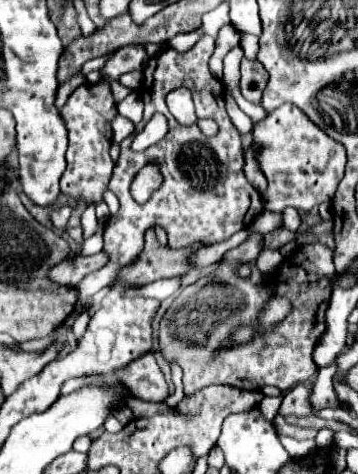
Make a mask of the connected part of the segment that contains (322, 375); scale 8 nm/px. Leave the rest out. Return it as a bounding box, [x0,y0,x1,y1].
[311,359,341,409]

